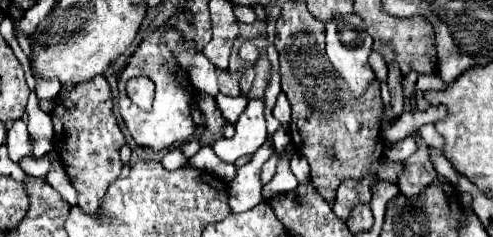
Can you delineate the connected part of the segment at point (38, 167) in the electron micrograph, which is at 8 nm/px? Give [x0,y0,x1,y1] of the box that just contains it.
[19,152,59,178]

